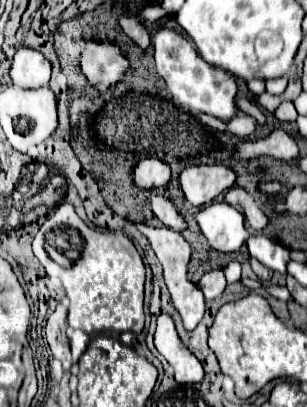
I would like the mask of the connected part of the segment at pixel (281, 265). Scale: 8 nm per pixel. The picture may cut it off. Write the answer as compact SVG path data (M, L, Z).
M265 234L251 236L247 240L247 246L249 246L249 254L253 258L257 258L261 264L265 264L267 268L271 268L279 274L287 274L287 262L291 260L289 248L285 248L283 244L279 244L277 240L273 240Z

